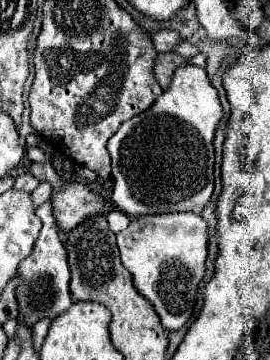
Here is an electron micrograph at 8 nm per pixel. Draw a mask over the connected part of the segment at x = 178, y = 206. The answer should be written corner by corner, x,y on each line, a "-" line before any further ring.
187,64
175,70
171,78
171,86
163,90
163,94
155,100
155,104
139,116
133,116
117,134
109,140
107,148
111,154
113,166
113,204
121,212
129,216
143,216
143,214
165,214
165,212
201,212
213,194
213,136
215,128
223,116
221,102
217,90
211,86
207,72
199,66

